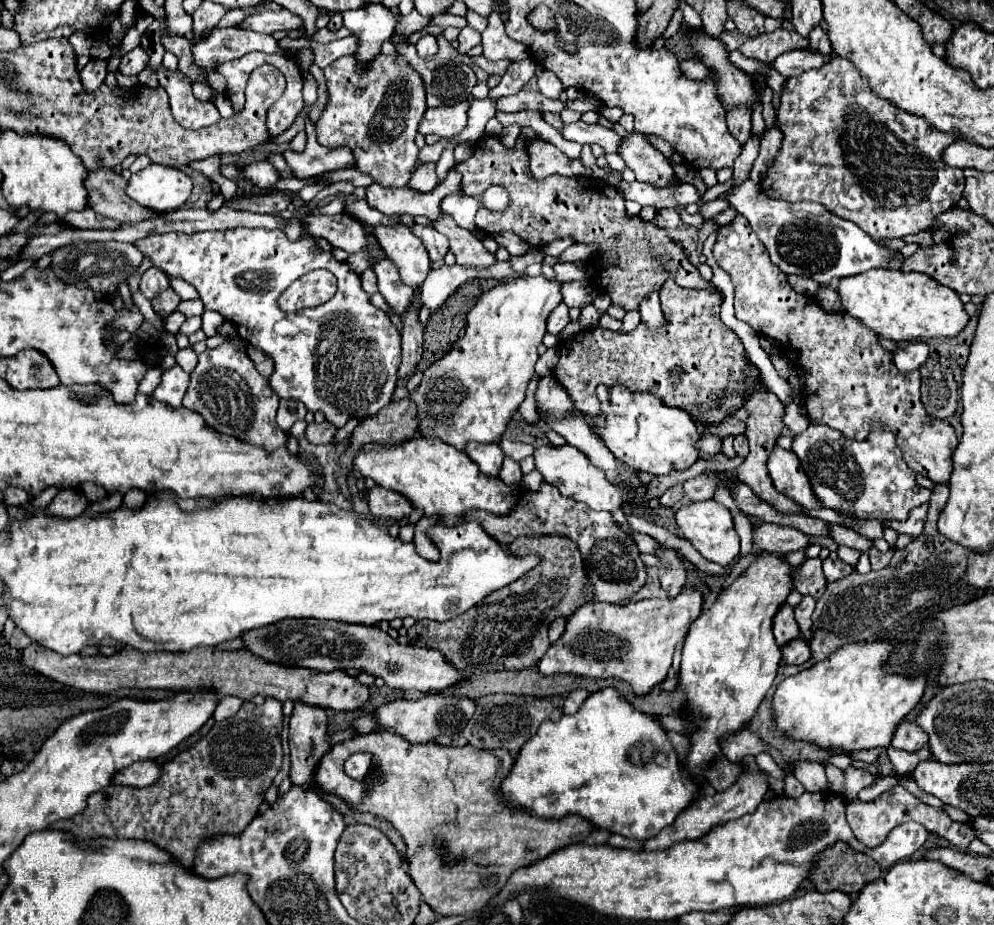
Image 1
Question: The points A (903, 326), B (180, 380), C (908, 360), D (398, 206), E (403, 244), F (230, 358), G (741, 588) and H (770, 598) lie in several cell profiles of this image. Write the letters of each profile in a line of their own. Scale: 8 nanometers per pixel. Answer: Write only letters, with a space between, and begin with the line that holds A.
A
B
C
D
E
F
G H

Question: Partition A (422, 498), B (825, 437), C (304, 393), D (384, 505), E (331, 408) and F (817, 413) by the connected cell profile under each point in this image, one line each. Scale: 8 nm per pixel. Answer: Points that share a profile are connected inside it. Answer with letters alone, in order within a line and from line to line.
A
B
C E
D
F

